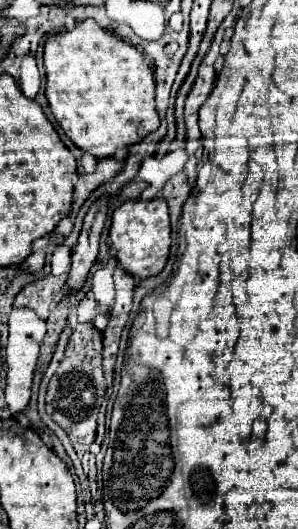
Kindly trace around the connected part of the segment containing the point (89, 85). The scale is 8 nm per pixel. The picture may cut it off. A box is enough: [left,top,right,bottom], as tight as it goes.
[44,19,160,159]

